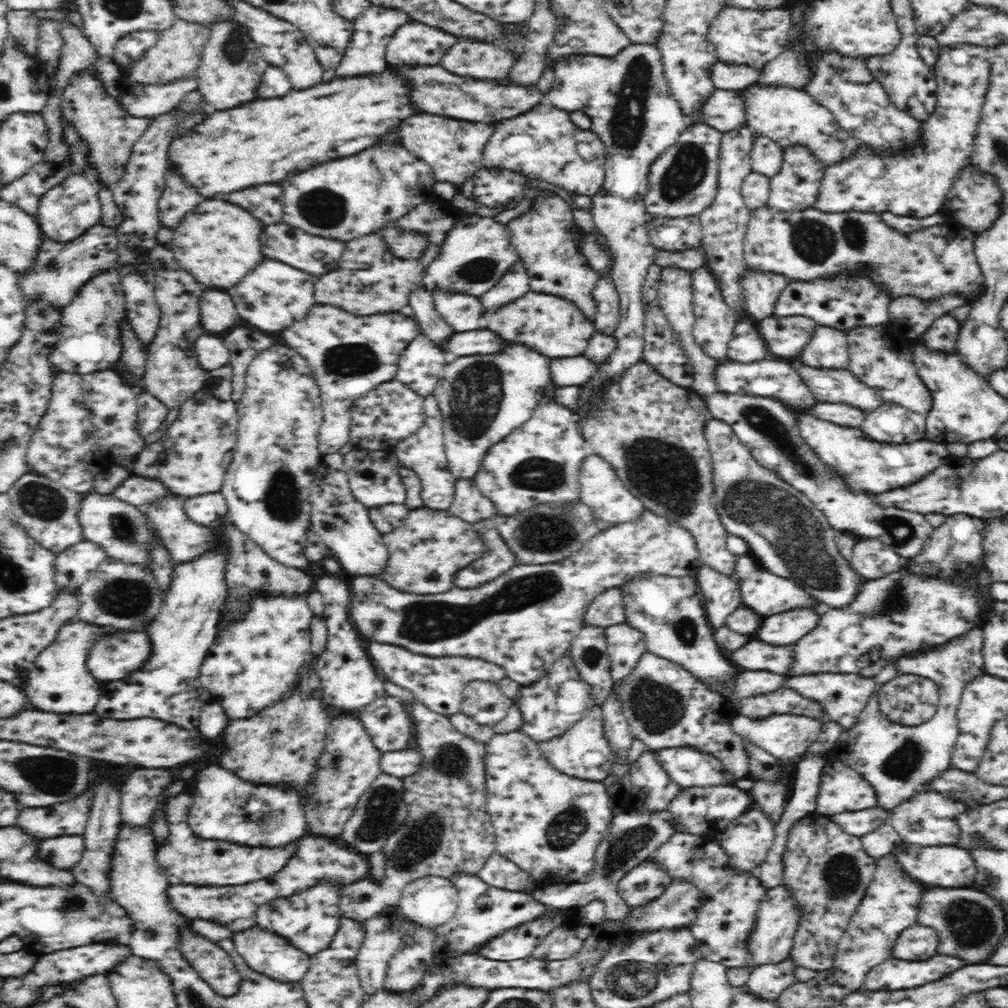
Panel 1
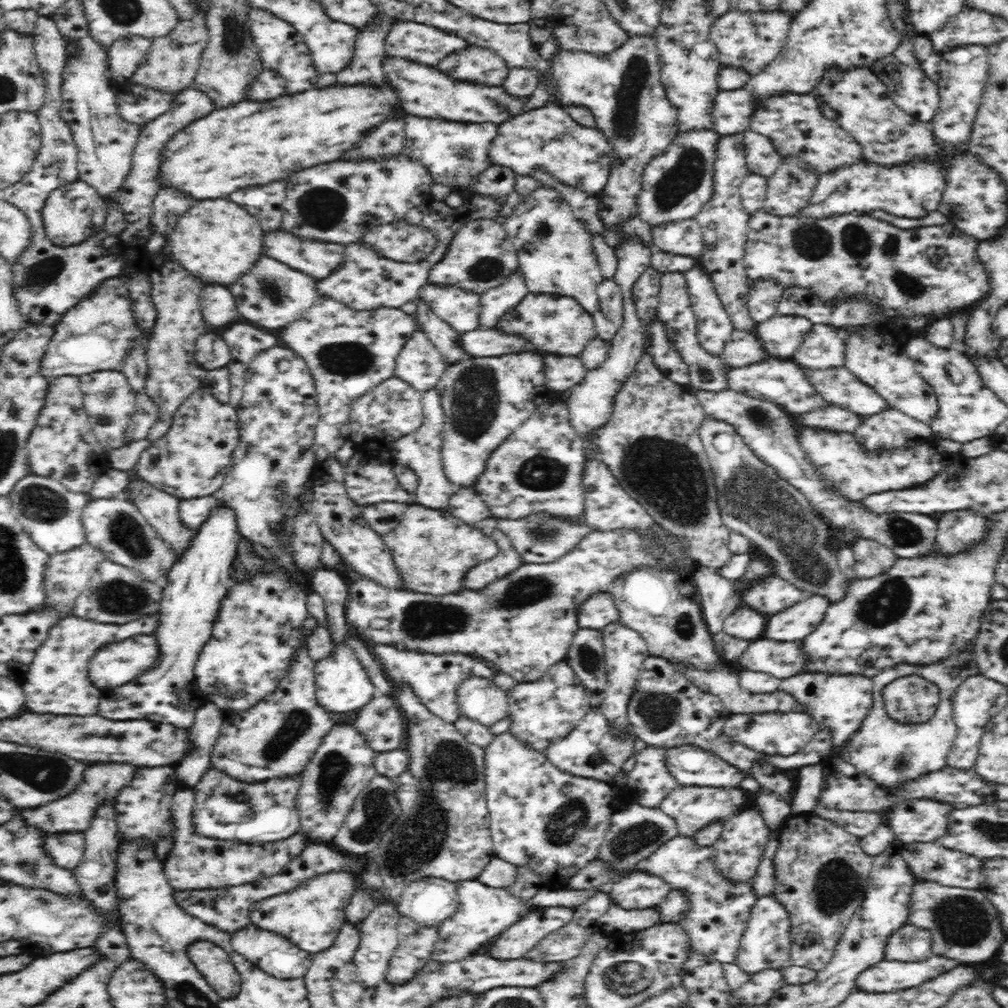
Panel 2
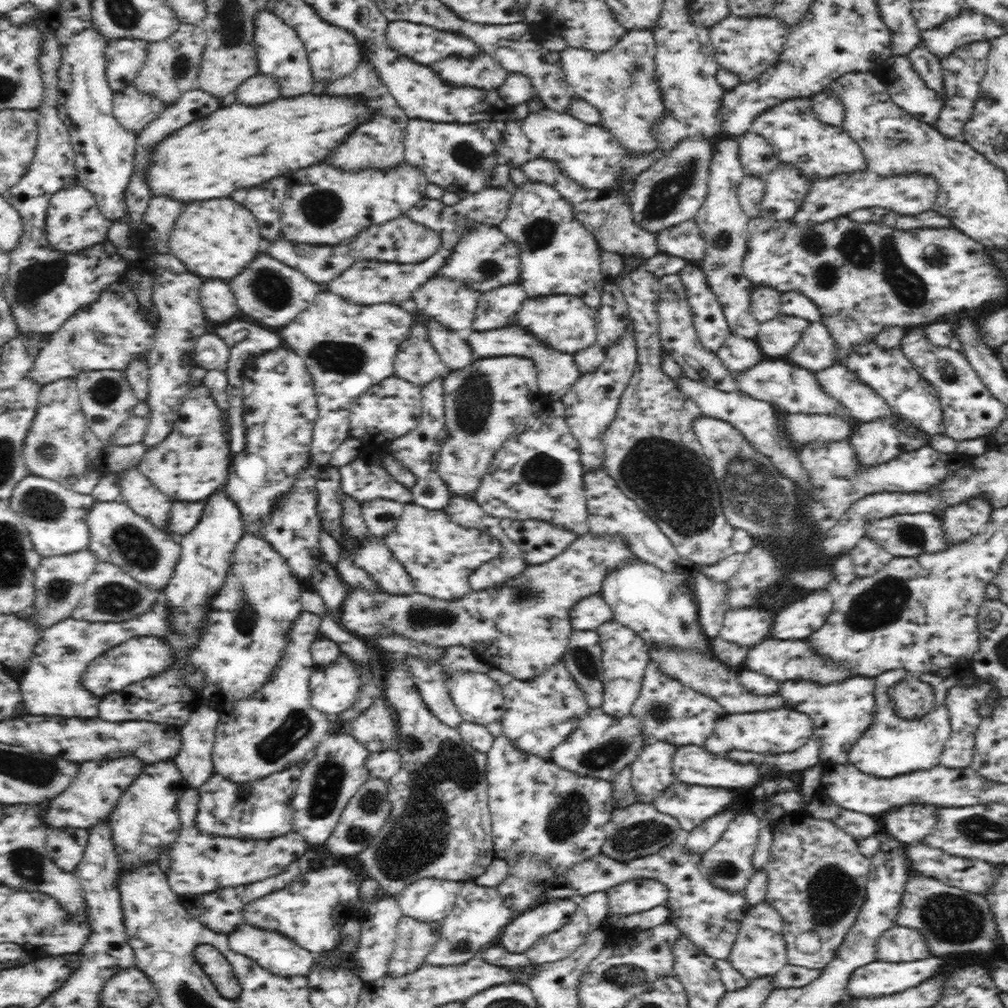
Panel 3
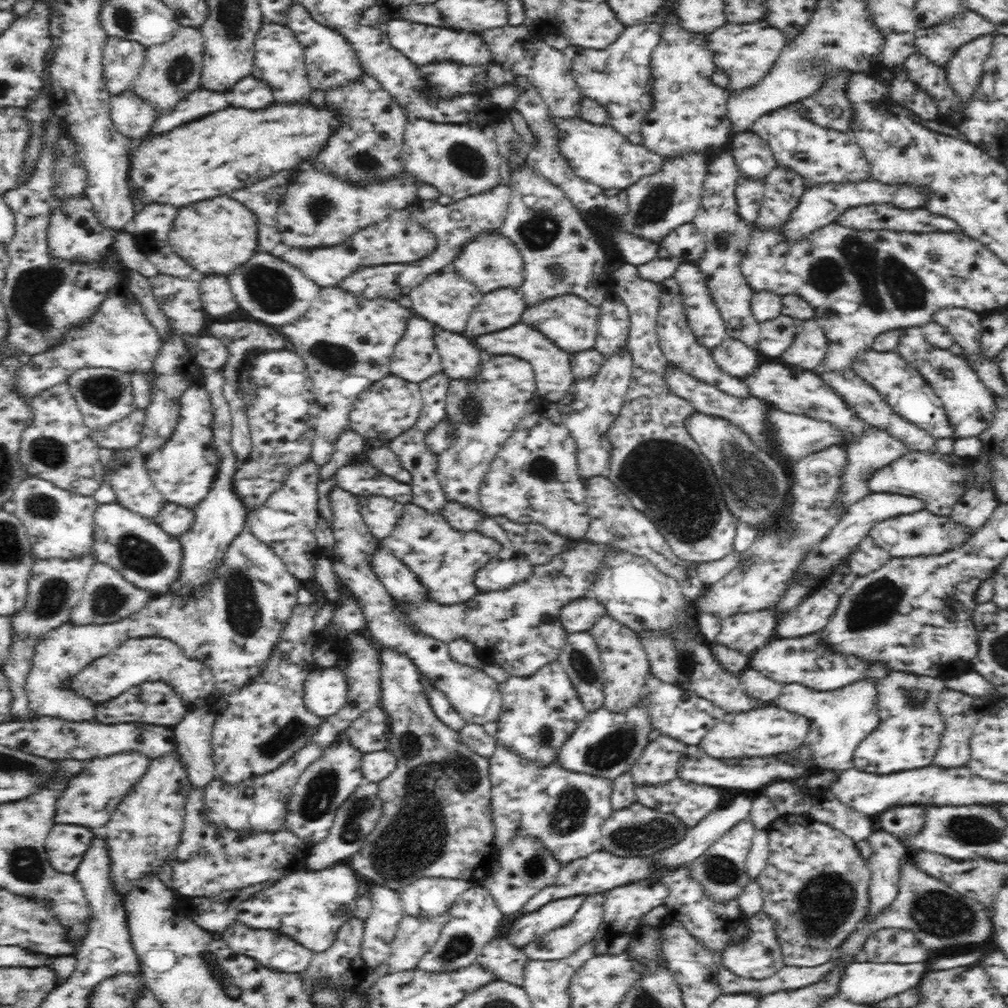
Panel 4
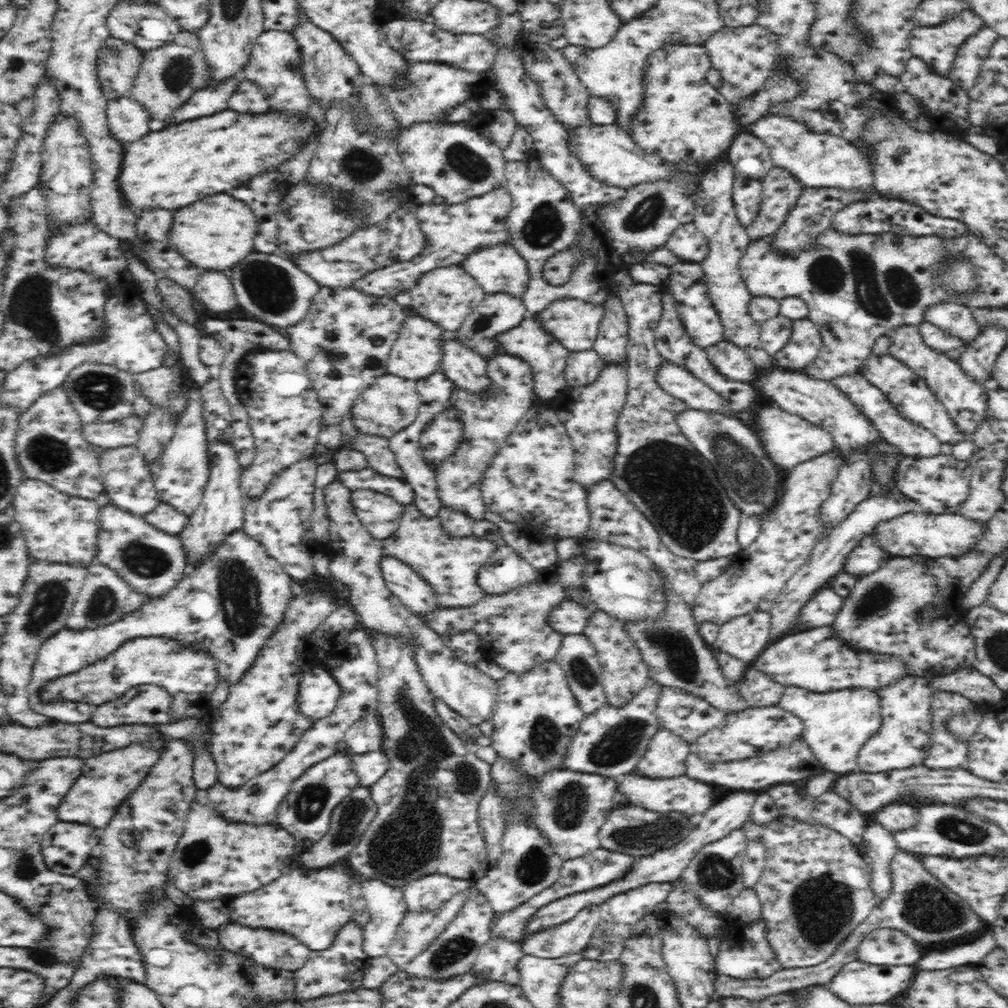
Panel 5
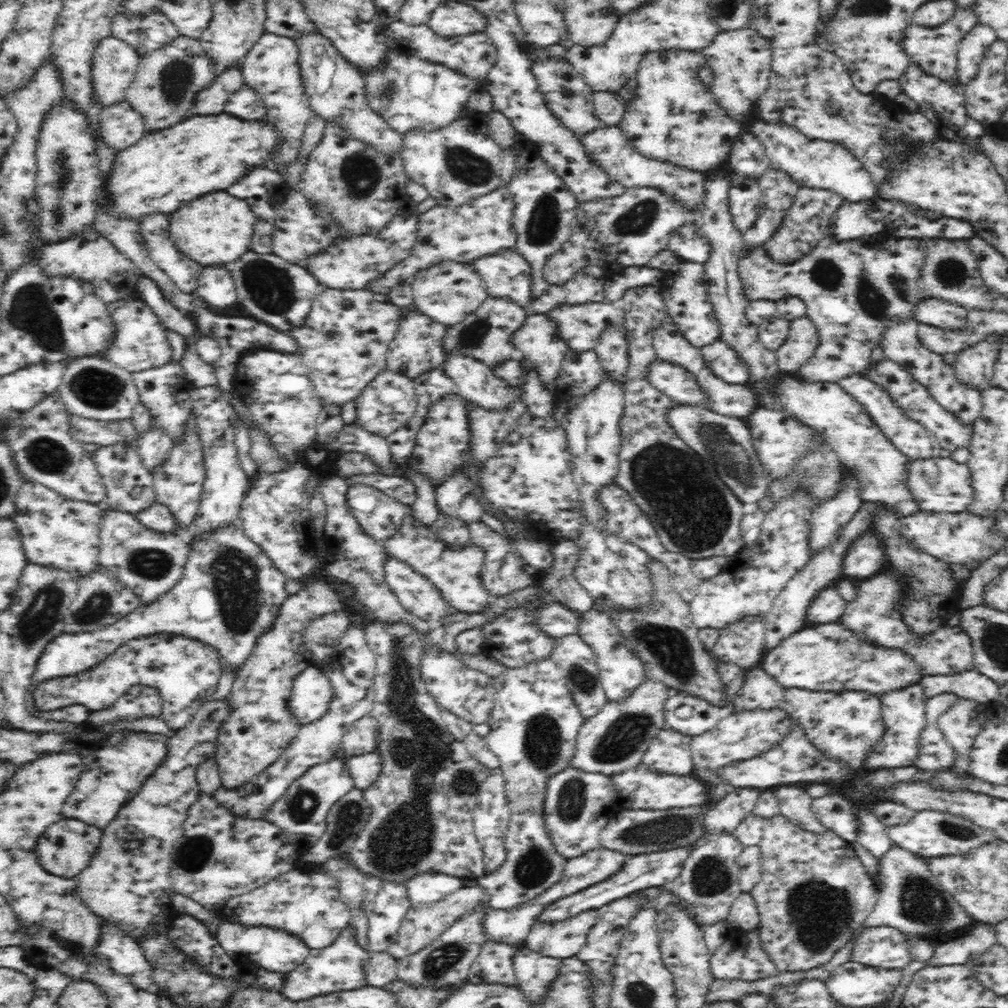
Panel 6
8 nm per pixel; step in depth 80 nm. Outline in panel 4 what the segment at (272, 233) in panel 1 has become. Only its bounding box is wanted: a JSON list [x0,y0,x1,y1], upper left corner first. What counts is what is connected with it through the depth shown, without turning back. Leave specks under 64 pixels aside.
[284,209,438,286]

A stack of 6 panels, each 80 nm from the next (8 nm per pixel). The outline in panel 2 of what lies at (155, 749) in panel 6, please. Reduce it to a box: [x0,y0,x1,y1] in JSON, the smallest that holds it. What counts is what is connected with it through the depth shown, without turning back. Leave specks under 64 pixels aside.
[22,763,136,834]

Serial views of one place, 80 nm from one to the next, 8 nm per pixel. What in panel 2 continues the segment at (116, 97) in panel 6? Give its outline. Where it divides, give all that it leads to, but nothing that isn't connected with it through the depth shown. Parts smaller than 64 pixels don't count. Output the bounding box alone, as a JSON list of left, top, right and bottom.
[107,36,152,87]

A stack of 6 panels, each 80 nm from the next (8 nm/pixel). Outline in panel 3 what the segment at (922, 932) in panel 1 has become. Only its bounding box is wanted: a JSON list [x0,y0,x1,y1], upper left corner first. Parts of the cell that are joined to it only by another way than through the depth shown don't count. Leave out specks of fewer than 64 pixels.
[876,927,930,963]

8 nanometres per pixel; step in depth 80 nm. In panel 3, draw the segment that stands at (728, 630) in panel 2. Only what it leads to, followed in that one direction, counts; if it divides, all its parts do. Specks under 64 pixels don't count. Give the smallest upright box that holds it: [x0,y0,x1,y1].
[719,608,775,646]

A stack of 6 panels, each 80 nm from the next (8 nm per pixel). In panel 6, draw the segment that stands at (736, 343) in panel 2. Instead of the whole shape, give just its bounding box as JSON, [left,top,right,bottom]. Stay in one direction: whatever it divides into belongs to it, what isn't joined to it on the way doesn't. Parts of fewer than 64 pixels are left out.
[701,341,748,384]

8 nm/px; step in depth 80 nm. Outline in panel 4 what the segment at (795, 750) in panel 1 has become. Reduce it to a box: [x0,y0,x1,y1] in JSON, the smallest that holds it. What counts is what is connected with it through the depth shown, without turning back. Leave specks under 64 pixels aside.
[698,706,810,760]

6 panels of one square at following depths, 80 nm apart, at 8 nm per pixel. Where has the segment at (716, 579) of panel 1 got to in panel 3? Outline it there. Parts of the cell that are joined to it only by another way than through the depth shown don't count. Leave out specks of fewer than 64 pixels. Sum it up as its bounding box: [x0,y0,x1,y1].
[694,574,728,638]

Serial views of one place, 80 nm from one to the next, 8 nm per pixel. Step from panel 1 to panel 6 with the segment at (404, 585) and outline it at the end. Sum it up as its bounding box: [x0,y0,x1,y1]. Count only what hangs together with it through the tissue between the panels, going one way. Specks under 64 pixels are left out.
[383,513,492,613]

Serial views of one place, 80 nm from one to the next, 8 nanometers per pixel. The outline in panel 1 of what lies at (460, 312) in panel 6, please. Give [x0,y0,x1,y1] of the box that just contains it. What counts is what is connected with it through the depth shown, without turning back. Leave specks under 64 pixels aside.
[432,292,482,330]

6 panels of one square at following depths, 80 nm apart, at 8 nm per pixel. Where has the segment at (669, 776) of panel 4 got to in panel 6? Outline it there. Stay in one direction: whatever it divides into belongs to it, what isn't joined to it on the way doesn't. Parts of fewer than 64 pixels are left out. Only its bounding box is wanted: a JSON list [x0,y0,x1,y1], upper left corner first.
[642,728,693,776]

